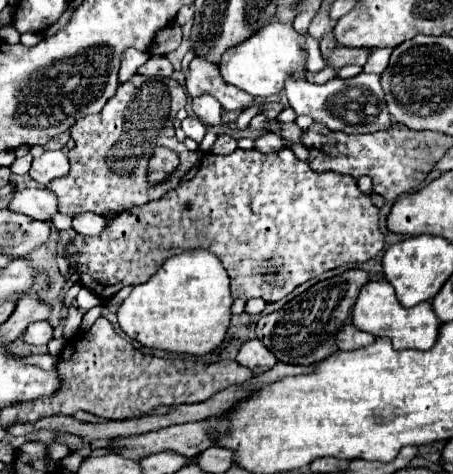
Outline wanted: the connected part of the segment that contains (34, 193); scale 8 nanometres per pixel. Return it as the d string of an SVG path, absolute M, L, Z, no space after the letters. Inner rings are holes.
M32 188L32 190L16 192L8 208L46 222L58 212L58 202L50 188Z

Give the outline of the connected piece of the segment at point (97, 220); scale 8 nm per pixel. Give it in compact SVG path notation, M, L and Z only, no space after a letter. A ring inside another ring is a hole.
M82 212L74 216L72 228L82 236L96 236L98 232L106 230L106 224L108 224L106 216L94 214L94 212Z

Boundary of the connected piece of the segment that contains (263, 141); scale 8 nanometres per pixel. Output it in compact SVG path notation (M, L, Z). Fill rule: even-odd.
M266 132L256 140L254 148L260 152L280 152L280 150L284 150L284 138L280 134Z

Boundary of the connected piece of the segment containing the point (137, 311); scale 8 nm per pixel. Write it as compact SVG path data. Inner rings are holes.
M198 248L194 252L182 252L170 256L148 282L134 286L130 296L118 306L116 312L118 324L130 338L138 340L142 346L192 354L192 356L204 356L216 350L224 342L224 336L228 332L230 318L232 318L232 302L234 302L228 284L230 284L228 274L222 268L222 262L212 252Z

